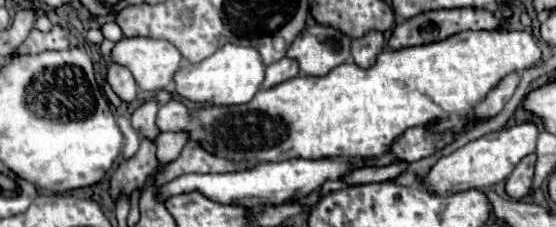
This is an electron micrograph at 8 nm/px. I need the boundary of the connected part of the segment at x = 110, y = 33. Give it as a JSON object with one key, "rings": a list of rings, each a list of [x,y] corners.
{"rings":[[[108,22],[108,25],[104,25],[102,27],[102,33],[104,33],[105,39],[110,39],[114,43],[118,43],[124,37],[122,29],[115,22]]]}

